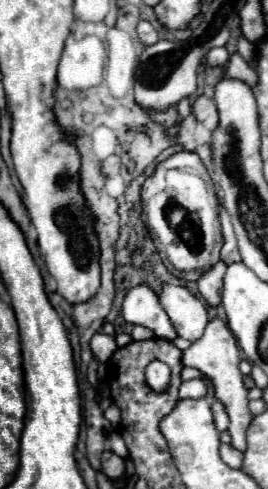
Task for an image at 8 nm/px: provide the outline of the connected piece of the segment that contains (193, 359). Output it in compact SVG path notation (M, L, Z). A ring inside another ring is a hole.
M210 320L208 326L206 326L206 332L204 336L194 342L188 350L182 352L182 364L184 366L192 366L192 368L198 368L200 372L204 372L212 384L214 384L214 396L218 402L224 404L224 410L230 418L230 436L232 436L232 446L238 448L238 450L246 450L246 430L252 422L252 412L248 408L248 388L244 386L244 374L240 372L240 348L238 348L238 342L234 338L234 334L230 332L228 324L224 320Z

